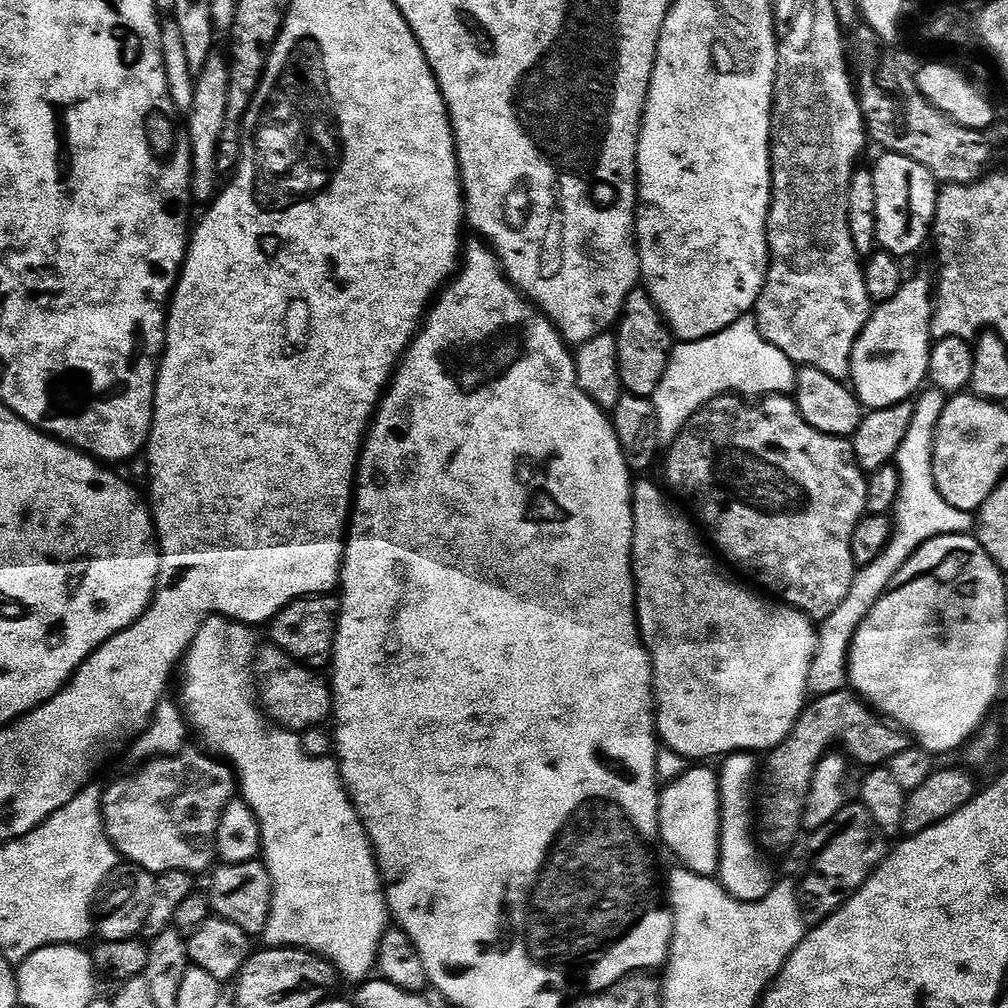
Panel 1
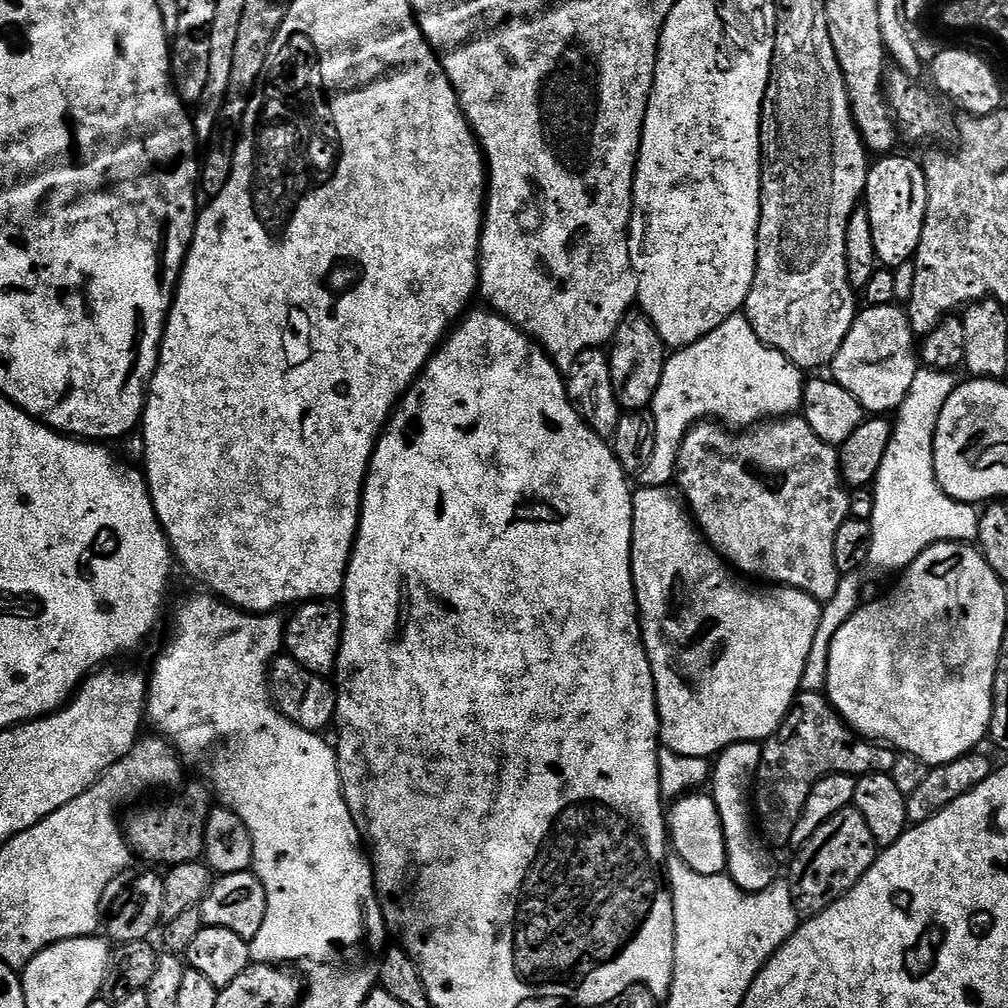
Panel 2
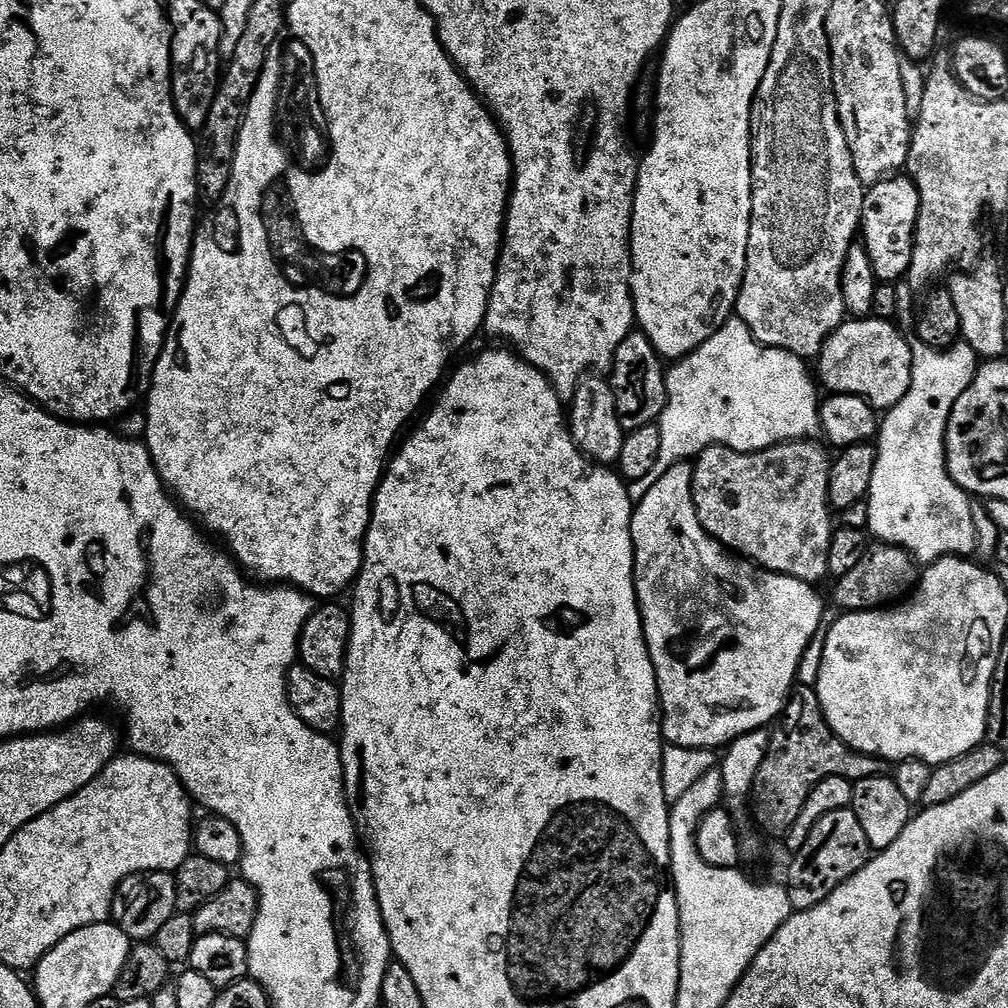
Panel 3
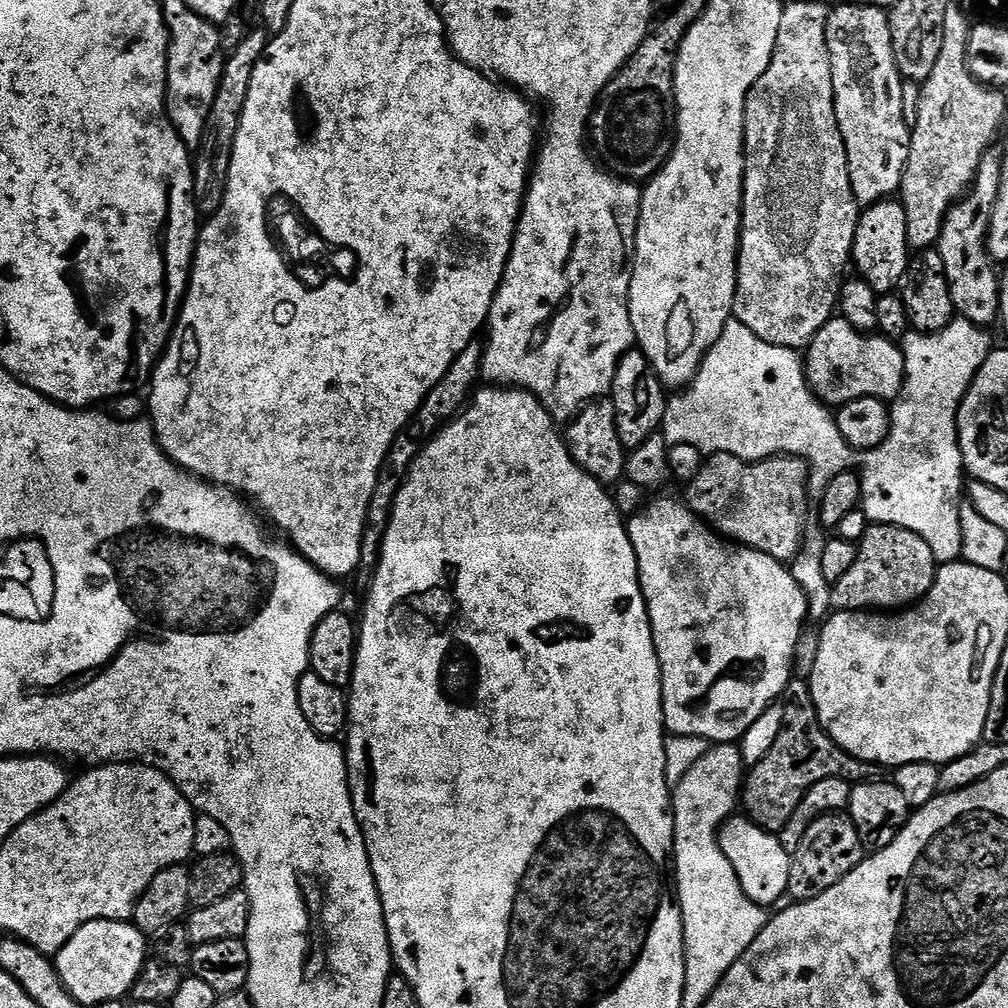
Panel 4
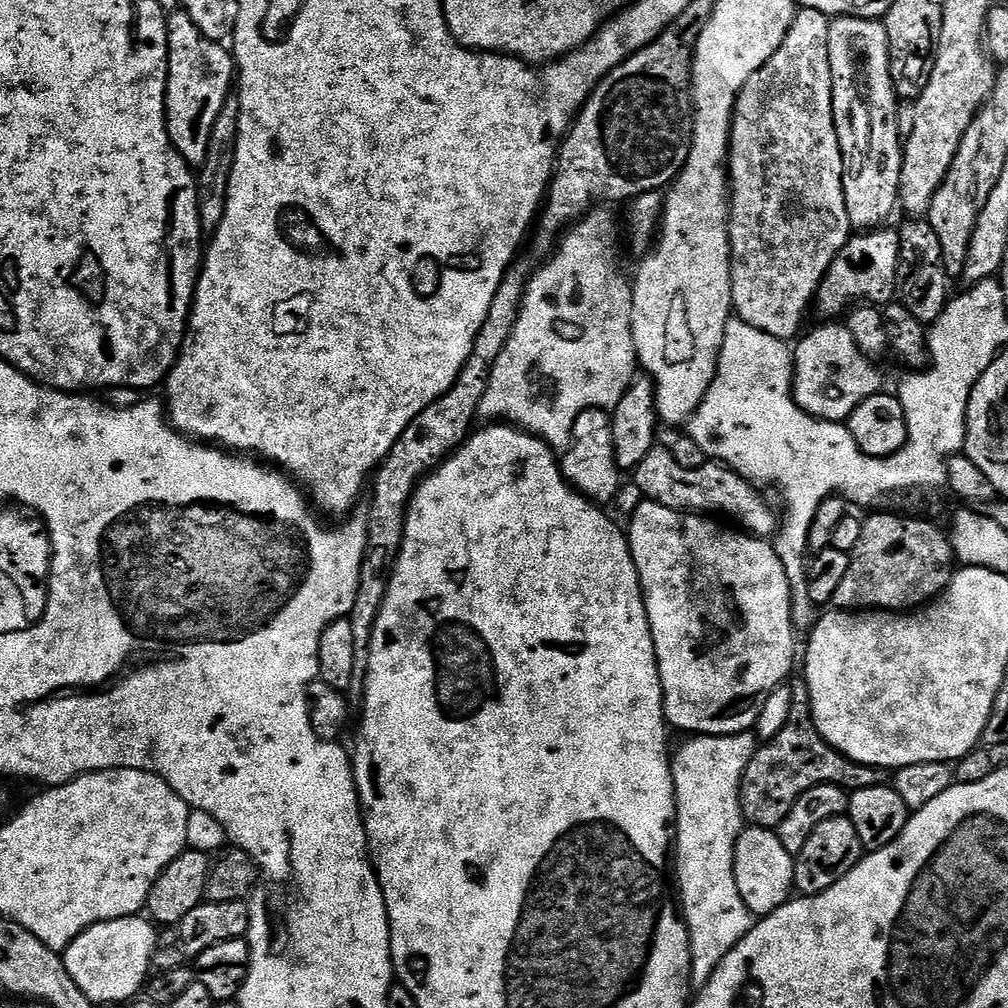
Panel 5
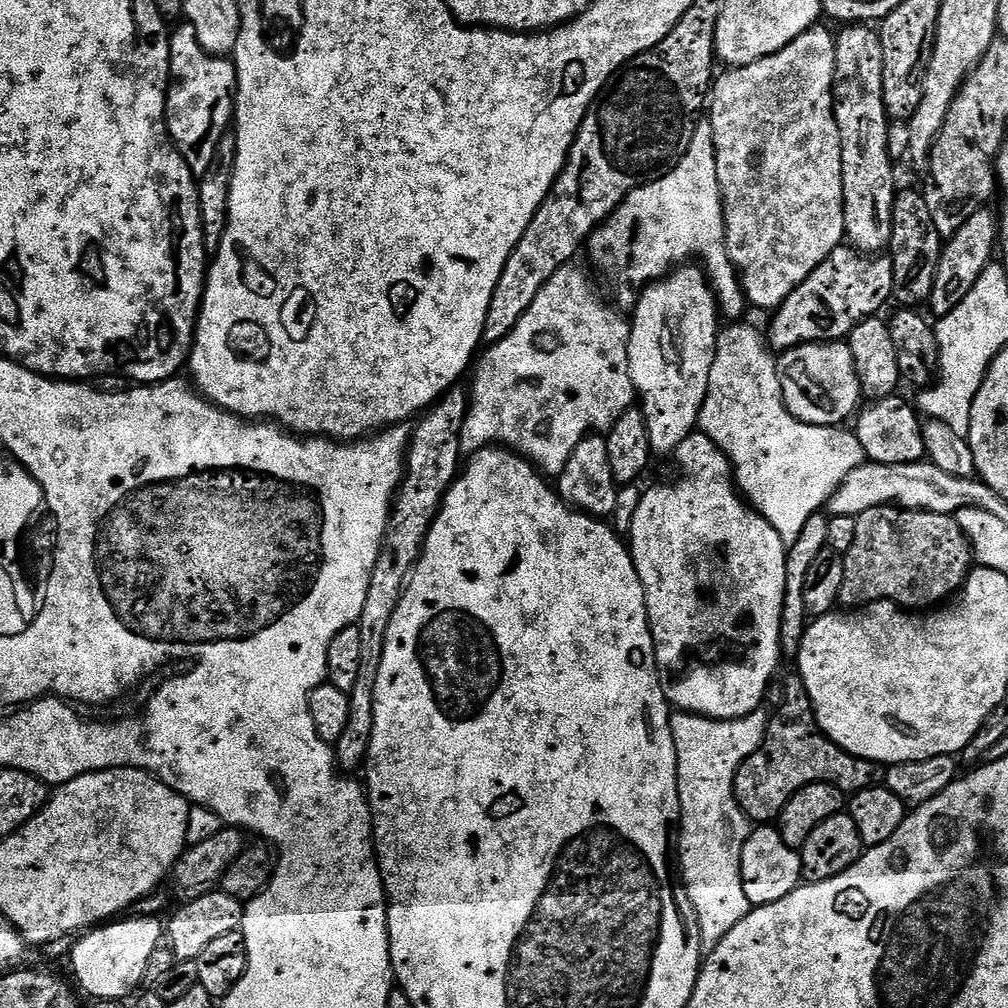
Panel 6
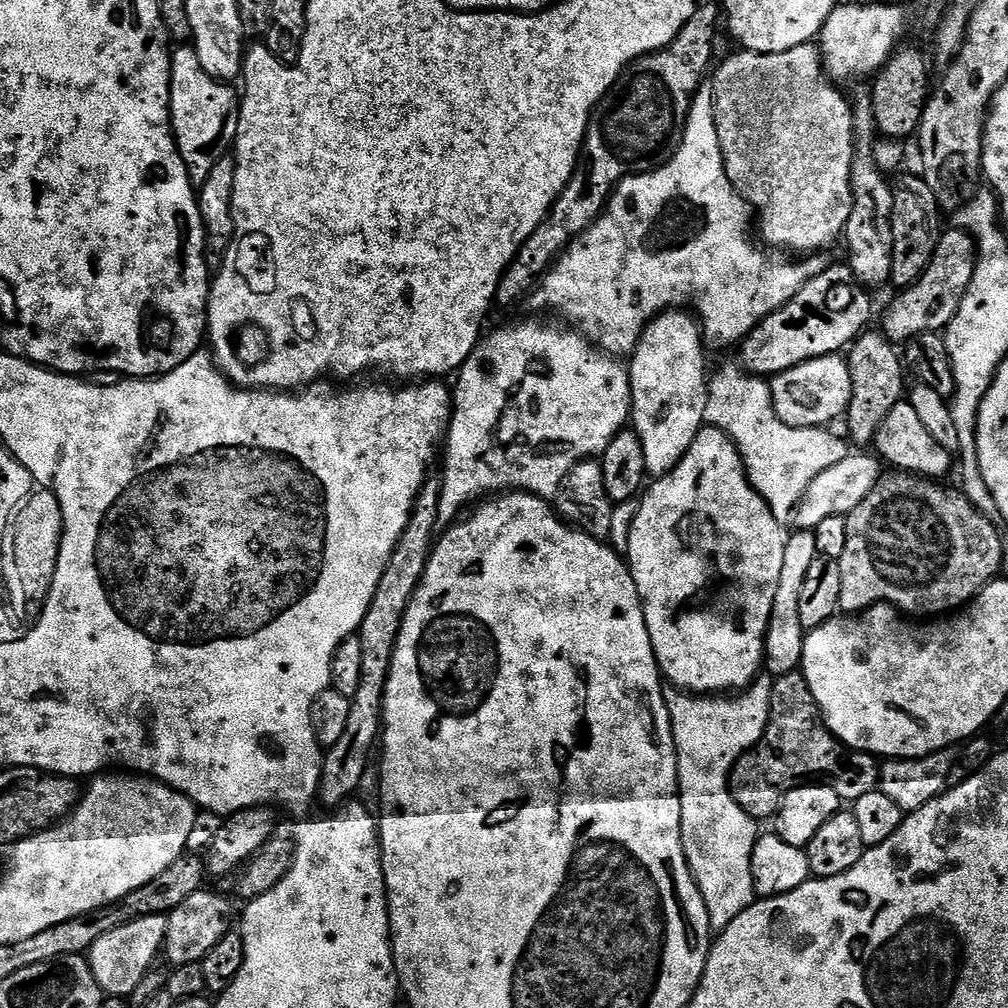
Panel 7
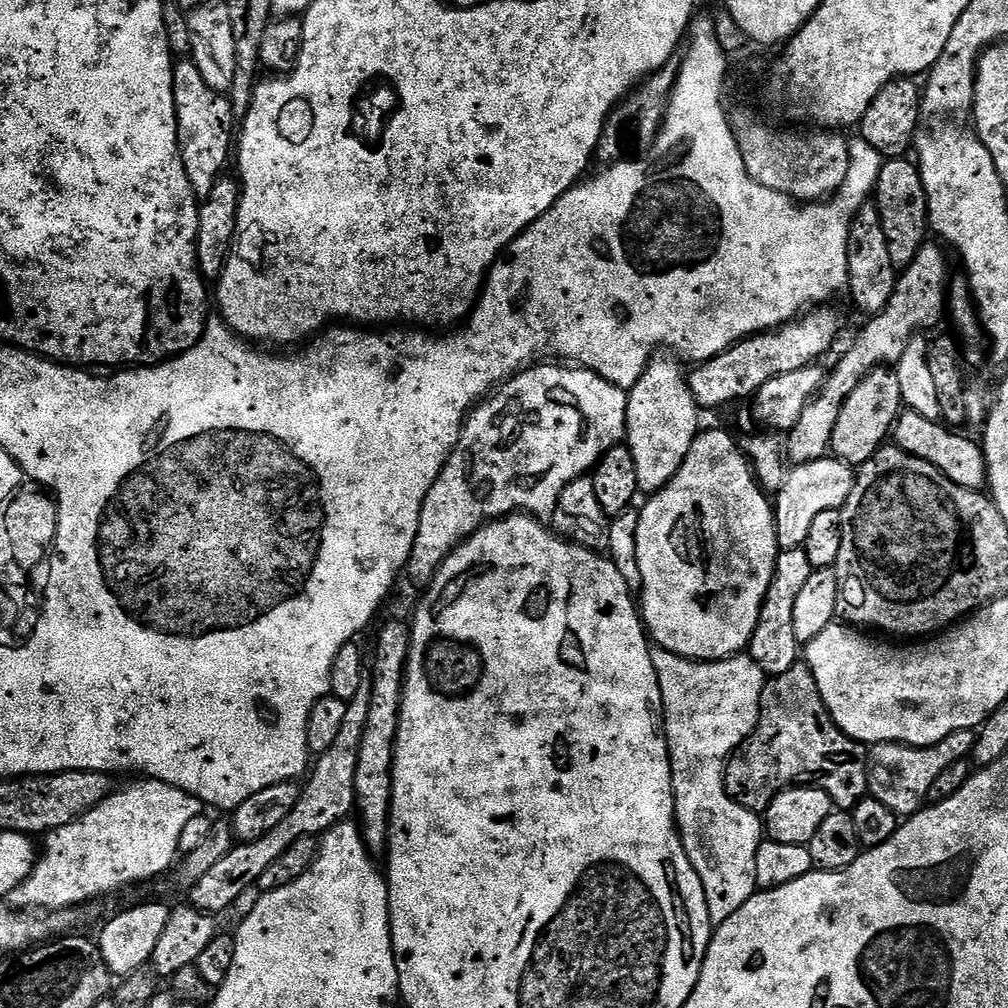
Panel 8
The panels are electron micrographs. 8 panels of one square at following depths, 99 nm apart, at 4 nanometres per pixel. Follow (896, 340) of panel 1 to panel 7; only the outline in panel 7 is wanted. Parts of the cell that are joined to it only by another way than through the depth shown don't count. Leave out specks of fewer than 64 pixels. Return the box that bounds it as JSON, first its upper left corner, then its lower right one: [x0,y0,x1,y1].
[770,354,852,428]

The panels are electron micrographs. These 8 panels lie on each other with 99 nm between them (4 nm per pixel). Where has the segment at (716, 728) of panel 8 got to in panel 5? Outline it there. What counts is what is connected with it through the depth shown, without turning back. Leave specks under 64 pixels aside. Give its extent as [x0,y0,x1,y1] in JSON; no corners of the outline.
[672,731,758,990]

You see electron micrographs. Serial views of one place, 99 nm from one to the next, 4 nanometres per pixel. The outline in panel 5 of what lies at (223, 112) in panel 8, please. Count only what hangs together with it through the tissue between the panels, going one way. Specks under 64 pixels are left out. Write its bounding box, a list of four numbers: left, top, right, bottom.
[164,10,234,166]

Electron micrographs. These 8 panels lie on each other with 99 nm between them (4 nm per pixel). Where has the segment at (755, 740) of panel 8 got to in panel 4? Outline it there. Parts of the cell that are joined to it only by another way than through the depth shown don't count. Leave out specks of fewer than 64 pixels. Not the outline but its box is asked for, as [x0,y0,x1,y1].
[742,679,882,834]

